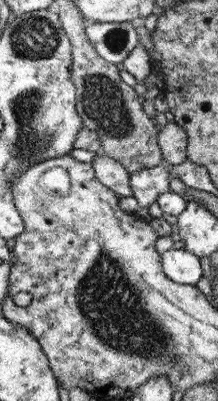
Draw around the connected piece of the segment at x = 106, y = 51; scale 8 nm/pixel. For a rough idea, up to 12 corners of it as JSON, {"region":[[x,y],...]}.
{"region":[[134,22],[87,23],[99,56],[121,64],[140,45]]}

